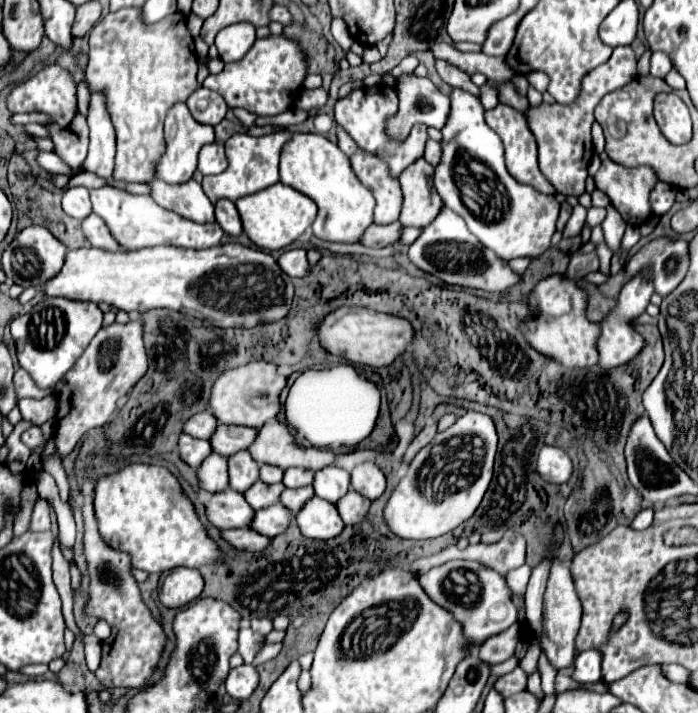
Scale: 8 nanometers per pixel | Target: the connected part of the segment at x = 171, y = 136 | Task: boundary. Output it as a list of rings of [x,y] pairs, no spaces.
[[[175,104],[165,118],[165,154],[157,160],[157,178],[167,184],[189,182],[197,170],[199,150],[214,140],[214,127],[197,124],[195,120],[191,120],[191,116],[187,116],[185,104]]]

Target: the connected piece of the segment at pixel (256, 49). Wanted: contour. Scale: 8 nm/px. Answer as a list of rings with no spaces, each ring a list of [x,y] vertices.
[[[281,34],[257,40],[241,62],[225,64],[223,72],[209,74],[203,86],[221,94],[229,106],[241,106],[257,116],[275,116],[293,106],[303,88],[303,80],[305,58],[299,46]]]

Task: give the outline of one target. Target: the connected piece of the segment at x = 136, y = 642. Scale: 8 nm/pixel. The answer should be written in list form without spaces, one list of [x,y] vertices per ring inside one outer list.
[[[85,478],[81,494],[83,494],[83,518],[85,518],[85,556],[87,556],[89,578],[91,578],[91,600],[87,604],[87,614],[107,620],[109,626],[113,628],[109,642],[103,642],[103,658],[95,676],[105,688],[115,688],[115,686],[141,688],[151,678],[159,662],[161,650],[165,646],[165,632],[161,624],[153,620],[149,608],[141,600],[137,582],[129,572],[131,568],[129,556],[113,550],[101,540],[97,532],[97,522],[93,522],[95,520],[93,490],[95,490],[95,482]]]

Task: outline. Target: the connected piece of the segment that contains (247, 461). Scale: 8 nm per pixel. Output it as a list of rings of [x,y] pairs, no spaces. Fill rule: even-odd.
[[[247,450],[233,454],[229,458],[229,486],[237,492],[245,492],[259,480],[259,464],[251,458]]]

